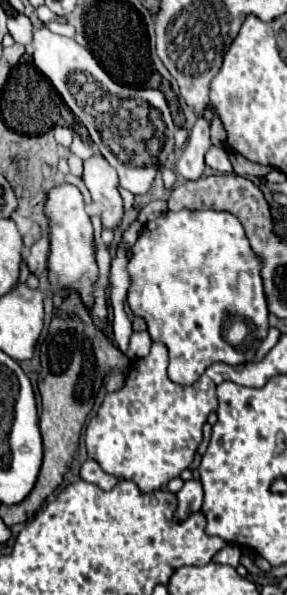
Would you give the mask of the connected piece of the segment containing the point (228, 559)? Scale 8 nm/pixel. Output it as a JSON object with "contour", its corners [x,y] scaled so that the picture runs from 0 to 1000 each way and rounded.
{"contour":[[[787,914],[753,934],[746,934],[746,945],[760,948],[794,948],[808,955],[822,955],[836,948],[836,921],[822,914]]]}

